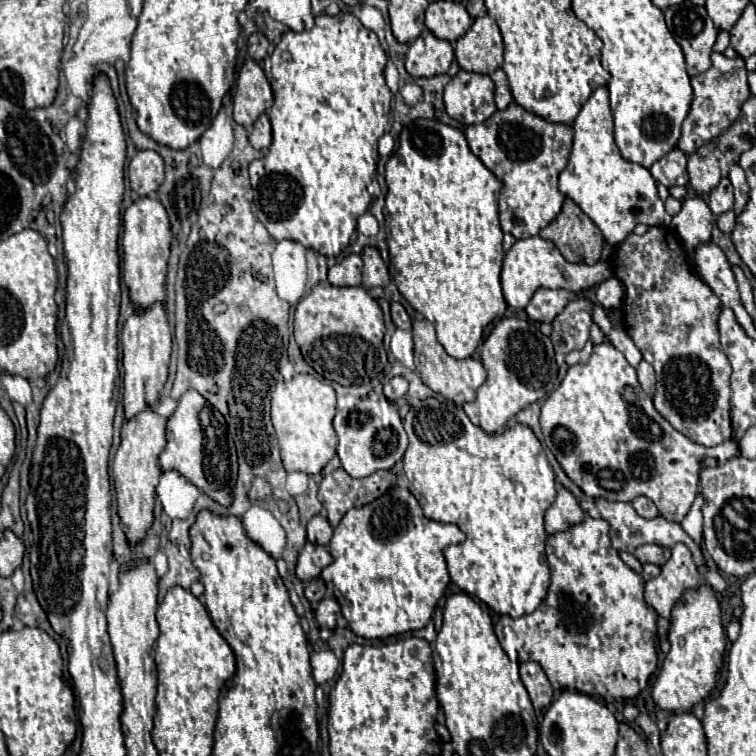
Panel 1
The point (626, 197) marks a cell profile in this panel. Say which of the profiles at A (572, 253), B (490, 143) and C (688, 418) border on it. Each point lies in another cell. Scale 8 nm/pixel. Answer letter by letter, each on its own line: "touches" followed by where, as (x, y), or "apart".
A: touches (588, 216)
B: touches (566, 163)
C: touches (624, 240)

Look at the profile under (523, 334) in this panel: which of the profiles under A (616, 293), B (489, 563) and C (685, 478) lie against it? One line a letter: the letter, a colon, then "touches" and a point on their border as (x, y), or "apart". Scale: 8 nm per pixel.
A: apart
B: touches (491, 433)
C: touches (551, 391)

